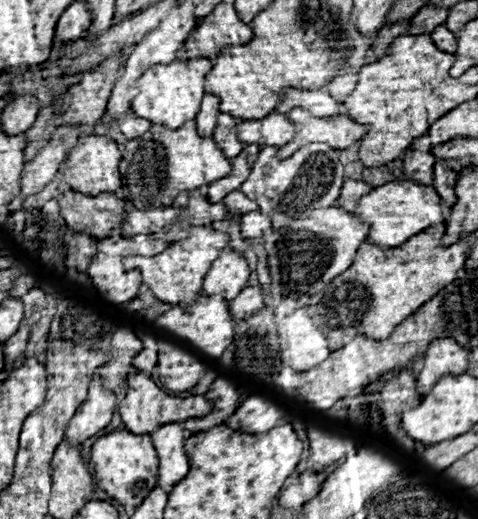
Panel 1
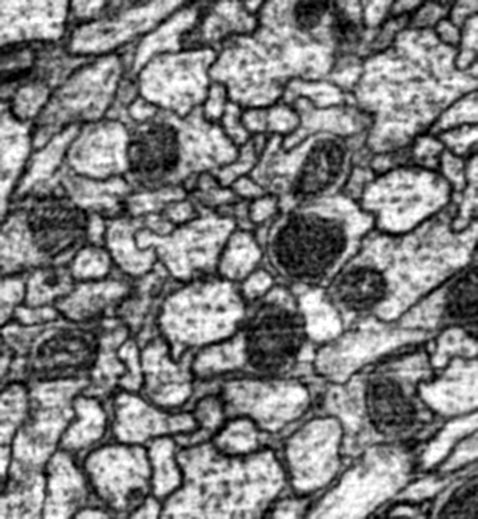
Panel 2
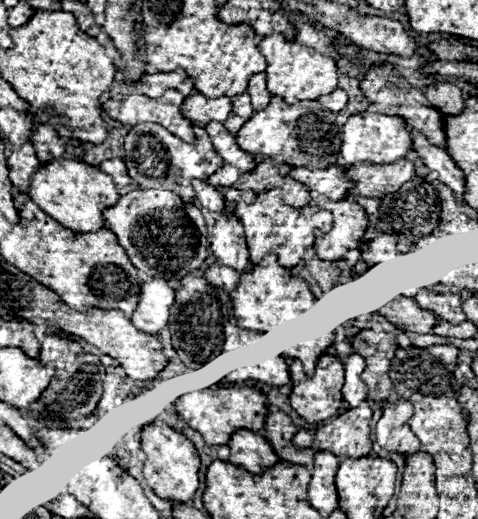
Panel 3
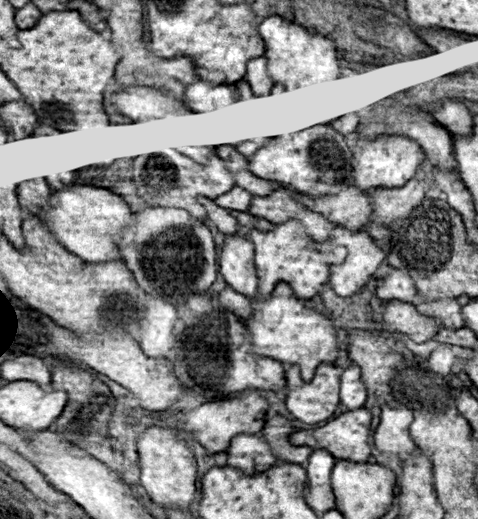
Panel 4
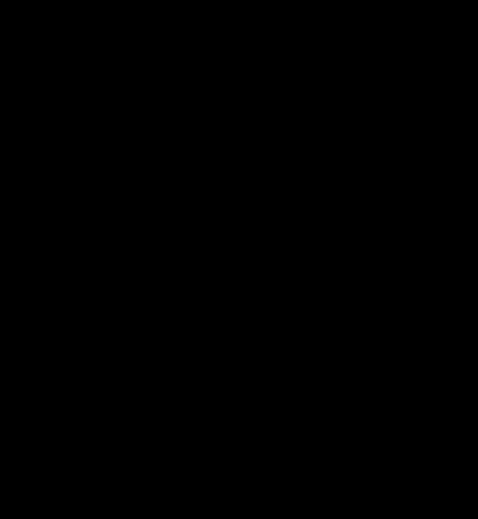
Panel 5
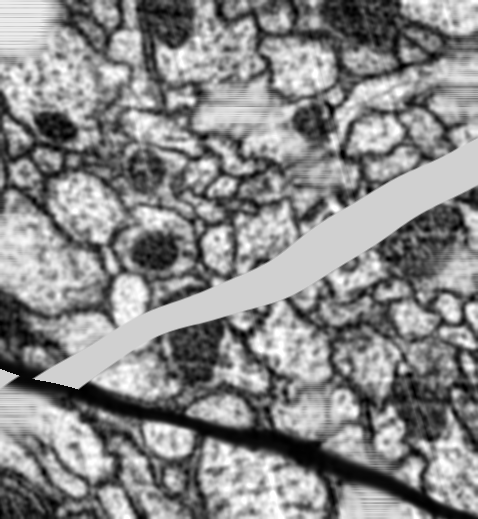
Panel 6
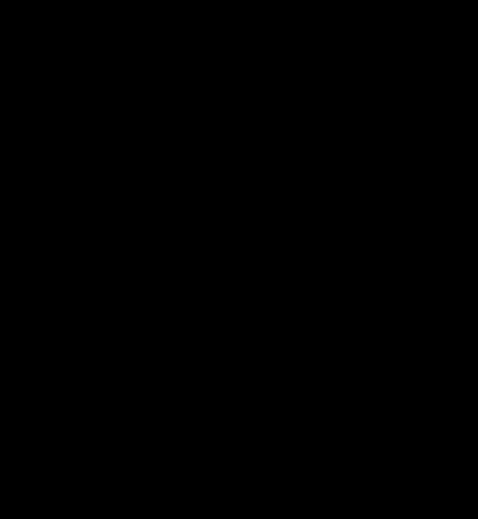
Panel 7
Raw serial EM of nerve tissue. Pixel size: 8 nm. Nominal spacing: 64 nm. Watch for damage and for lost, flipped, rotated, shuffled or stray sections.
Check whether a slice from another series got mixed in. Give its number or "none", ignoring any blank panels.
none

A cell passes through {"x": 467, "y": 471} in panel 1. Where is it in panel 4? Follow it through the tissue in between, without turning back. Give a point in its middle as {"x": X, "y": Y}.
{"x": 19, "y": 470}

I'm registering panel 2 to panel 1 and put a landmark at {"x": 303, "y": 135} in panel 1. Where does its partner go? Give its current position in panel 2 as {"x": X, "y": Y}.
{"x": 310, "y": 124}

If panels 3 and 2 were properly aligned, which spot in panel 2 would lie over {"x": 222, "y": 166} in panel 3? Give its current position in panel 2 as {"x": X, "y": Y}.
{"x": 248, "y": 179}

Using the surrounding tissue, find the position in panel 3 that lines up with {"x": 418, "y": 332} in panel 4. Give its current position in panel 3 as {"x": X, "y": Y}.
{"x": 420, "y": 324}

